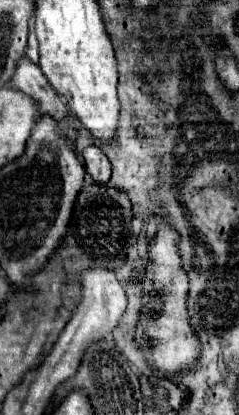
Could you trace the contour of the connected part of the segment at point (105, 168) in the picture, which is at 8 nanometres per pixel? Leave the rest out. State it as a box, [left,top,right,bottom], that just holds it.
[82,146,112,184]

